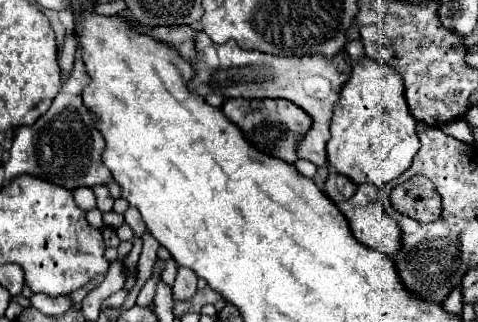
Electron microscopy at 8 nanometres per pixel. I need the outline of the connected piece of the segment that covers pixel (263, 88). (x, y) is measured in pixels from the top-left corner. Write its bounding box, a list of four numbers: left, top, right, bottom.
[190,31,350,166]

